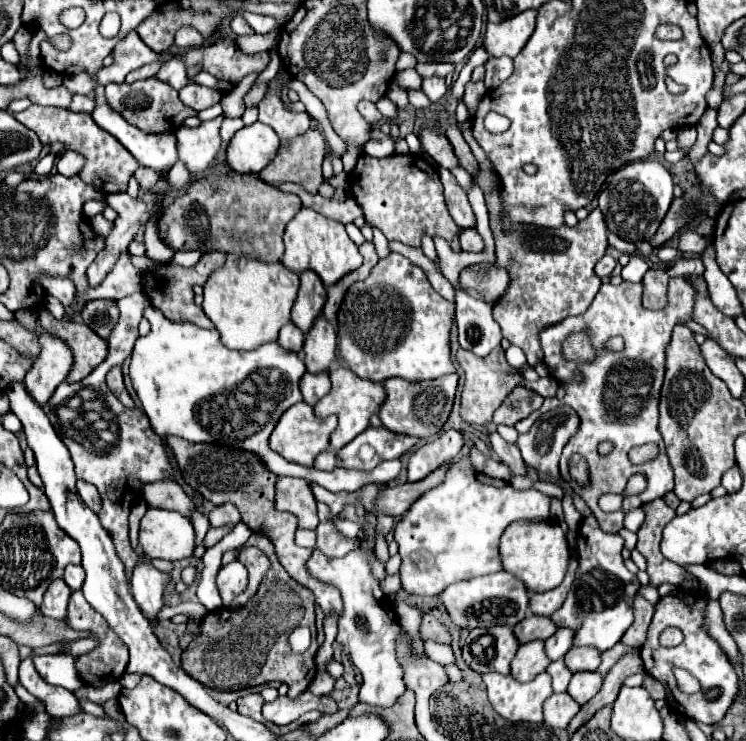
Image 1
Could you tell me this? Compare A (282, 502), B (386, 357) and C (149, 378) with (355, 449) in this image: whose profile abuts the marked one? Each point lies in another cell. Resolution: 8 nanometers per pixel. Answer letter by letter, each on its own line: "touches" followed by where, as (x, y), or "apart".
A: apart
B: apart
C: touches (371, 470)

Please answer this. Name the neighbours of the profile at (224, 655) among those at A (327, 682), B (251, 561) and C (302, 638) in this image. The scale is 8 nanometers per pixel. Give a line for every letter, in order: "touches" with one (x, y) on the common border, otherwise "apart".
A: touches (312, 679)
B: touches (261, 580)
C: touches (290, 635)

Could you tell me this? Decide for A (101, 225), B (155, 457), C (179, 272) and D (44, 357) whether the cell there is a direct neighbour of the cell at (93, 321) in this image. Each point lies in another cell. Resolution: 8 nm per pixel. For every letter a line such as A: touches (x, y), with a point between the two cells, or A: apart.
A: apart
B: touches (116, 321)
C: apart
D: apart

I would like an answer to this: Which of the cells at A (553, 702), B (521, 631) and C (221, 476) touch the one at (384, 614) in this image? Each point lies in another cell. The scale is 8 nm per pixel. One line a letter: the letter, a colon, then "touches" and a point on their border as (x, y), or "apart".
A: apart
B: apart
C: touches (325, 582)

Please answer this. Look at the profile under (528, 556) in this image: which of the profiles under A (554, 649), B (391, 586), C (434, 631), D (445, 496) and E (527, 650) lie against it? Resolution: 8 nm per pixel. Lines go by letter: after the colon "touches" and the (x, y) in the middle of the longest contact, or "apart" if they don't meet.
A: apart
B: apart
C: apart
D: touches (511, 524)
E: apart

